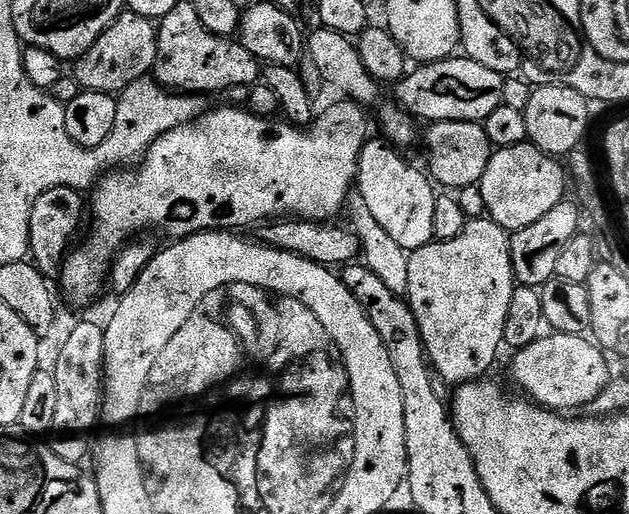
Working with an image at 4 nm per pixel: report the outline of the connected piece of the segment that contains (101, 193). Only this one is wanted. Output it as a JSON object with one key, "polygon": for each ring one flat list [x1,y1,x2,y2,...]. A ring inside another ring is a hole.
{"polygon":[[341,98,322,116,320,113,307,130,288,122,280,124,277,118,257,116,241,106,228,107,217,108,214,112,207,110,190,124,181,124,160,136,140,161,138,172,113,170,97,181,91,192,93,233,80,252,73,250,66,255,59,273,59,281,74,295,75,301,89,301,101,284,103,286,104,272,117,253,138,234,148,233,145,232,148,228,173,236,169,238,184,238,194,236,196,232,252,229,270,218,329,222,340,212,342,215,355,188,361,151,371,136,366,109,362,105,356,100]]}

